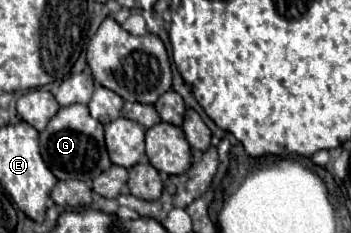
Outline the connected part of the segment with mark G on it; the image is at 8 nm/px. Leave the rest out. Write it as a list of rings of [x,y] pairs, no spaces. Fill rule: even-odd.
[[[68,105],[58,109],[48,127],[40,133],[40,153],[56,179],[80,179],[90,183],[98,173],[112,165],[104,145],[102,123],[88,113],[86,105]]]

